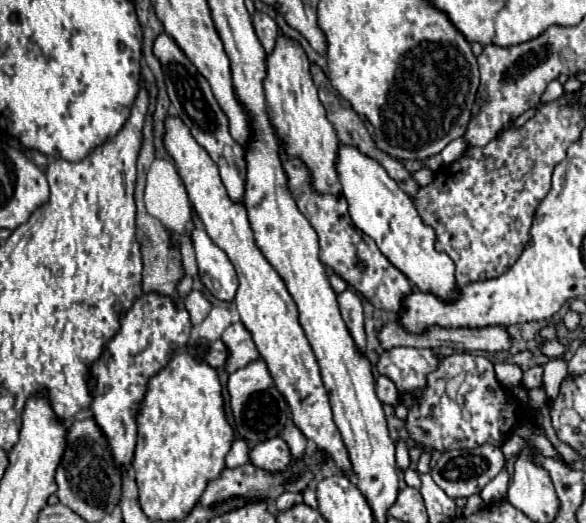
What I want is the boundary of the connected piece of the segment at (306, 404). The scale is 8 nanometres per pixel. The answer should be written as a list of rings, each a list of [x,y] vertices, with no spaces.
[[[166,118],[164,146],[178,166],[188,198],[192,200],[194,210],[206,234],[212,238],[216,246],[220,246],[228,254],[230,262],[236,268],[236,276],[240,282],[236,298],[234,298],[236,310],[244,326],[250,330],[260,356],[268,364],[274,384],[278,386],[280,394],[286,398],[296,428],[308,440],[312,440],[322,452],[328,452],[328,458],[332,460],[332,464],[338,466],[344,474],[354,474],[348,450],[332,420],[328,392],[320,380],[320,368],[316,364],[316,356],[312,356],[312,348],[298,322],[296,304],[292,296],[288,294],[284,280],[268,264],[268,260],[262,256],[260,248],[256,246],[246,208],[228,198],[226,188],[218,174],[218,166],[212,162],[208,152],[192,138],[190,130],[180,118]]]

